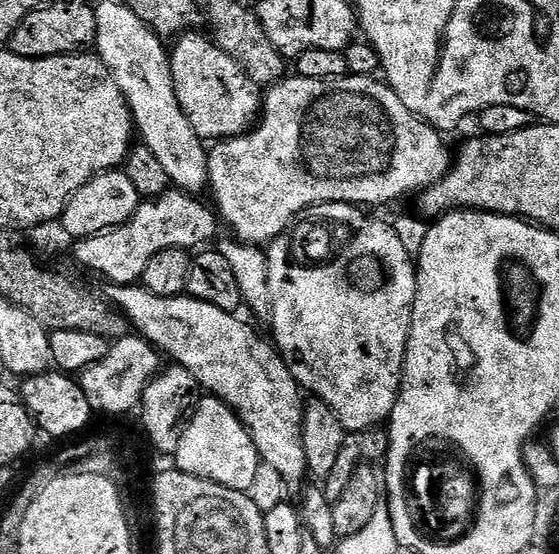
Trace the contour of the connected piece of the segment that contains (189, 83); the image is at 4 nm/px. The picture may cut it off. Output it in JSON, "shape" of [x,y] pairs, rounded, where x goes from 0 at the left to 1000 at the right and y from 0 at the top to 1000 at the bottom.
{"shape":[[[331,58],[315,70],[317,85],[308,85],[306,103],[313,146],[331,199],[345,217],[349,229],[367,253],[401,253],[422,242],[436,242],[462,218],[470,199],[470,162],[445,139],[444,128],[399,87],[388,83],[379,67]]]}

